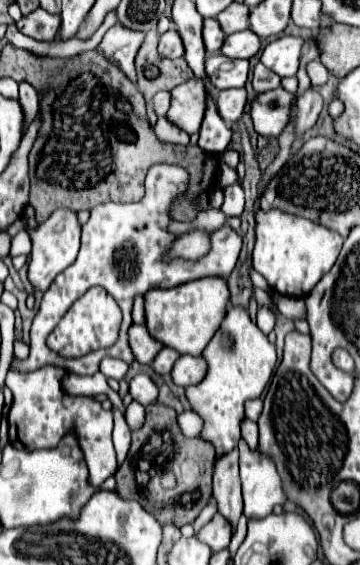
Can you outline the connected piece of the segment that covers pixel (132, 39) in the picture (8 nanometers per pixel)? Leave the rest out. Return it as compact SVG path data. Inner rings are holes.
M116 24L104 34L100 42L100 50L104 52L106 58L116 62L124 70L124 74L128 74L130 80L134 80L136 78L134 58L136 58L136 50L140 48L142 40L144 40L144 32Z

